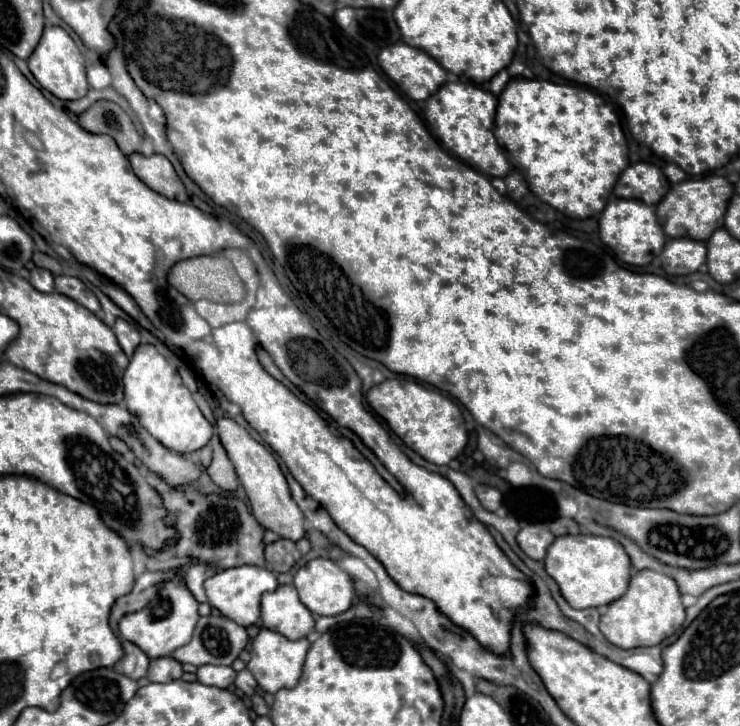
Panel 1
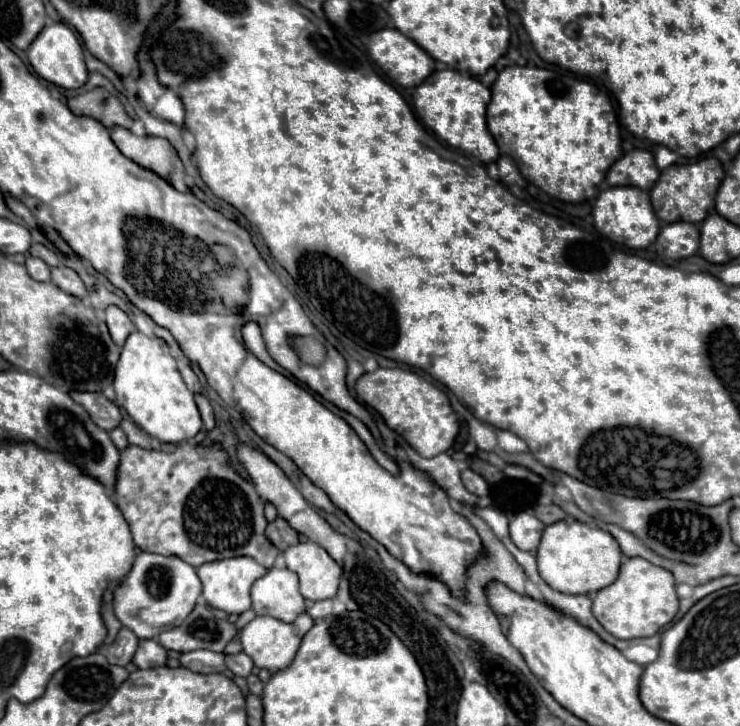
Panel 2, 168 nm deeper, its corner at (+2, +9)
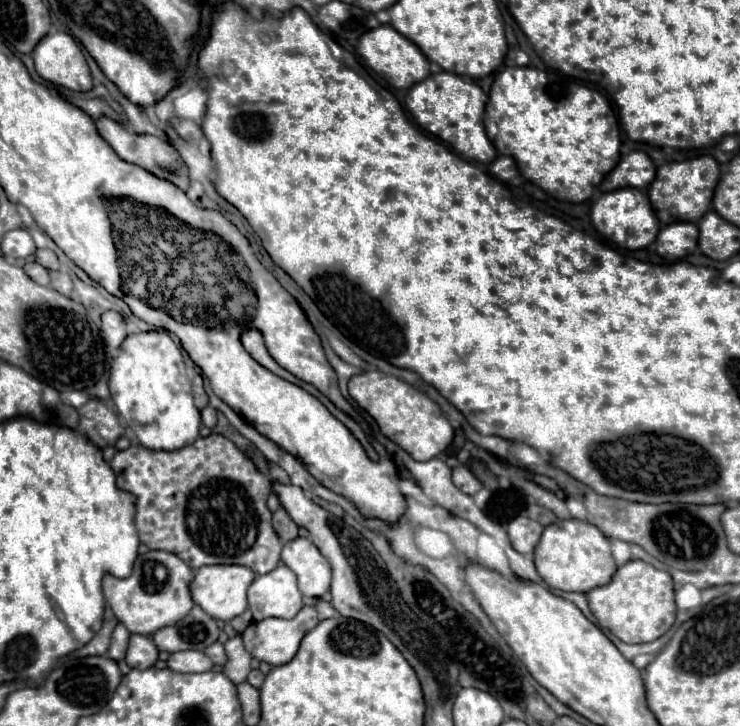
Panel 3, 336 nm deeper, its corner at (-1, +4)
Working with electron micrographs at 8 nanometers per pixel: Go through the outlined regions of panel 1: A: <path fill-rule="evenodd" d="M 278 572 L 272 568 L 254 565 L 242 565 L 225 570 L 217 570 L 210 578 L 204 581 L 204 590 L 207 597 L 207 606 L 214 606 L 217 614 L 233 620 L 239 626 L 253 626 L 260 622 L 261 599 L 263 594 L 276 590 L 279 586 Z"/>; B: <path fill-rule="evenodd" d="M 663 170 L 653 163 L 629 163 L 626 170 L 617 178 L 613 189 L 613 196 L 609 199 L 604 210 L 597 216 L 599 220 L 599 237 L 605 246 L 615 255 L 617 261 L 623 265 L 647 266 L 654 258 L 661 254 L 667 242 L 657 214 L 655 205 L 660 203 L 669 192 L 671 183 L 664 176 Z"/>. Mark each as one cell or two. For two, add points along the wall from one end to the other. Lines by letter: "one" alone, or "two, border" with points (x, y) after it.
A: one
B: two, border (613, 196), (639, 199), (654, 206)

